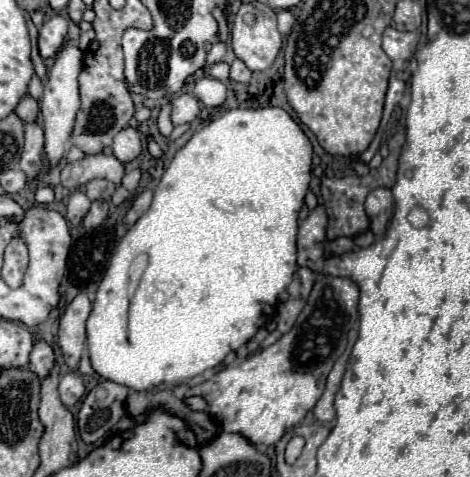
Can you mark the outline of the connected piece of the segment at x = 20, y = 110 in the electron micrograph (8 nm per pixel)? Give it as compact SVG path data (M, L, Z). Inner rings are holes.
M28 94L20 100L20 104L18 104L18 108L16 108L16 114L18 114L18 118L20 118L24 124L36 122L36 120L38 120L38 112L40 112L38 102L36 102L32 96L28 96Z

